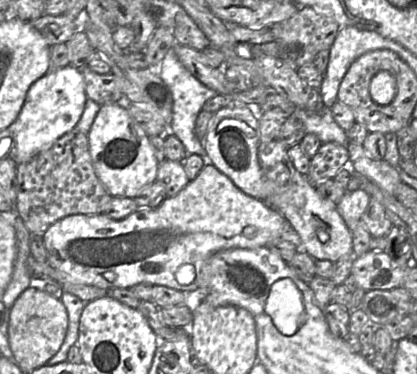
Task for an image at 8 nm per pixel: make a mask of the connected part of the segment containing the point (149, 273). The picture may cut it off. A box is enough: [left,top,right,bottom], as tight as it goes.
[43,165,294,293]

